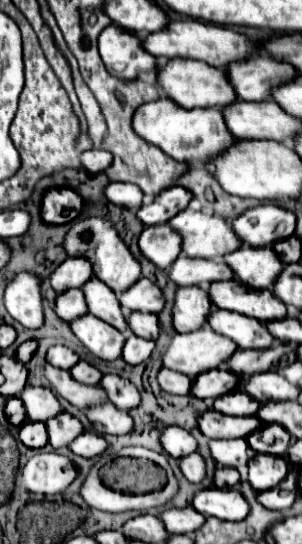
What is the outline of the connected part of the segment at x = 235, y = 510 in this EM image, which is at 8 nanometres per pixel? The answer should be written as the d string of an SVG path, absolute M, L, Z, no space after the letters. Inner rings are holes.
M208 488L200 490L192 498L194 510L200 514L208 514L220 520L244 520L248 514L248 502L242 498L238 490L218 490L218 488Z

